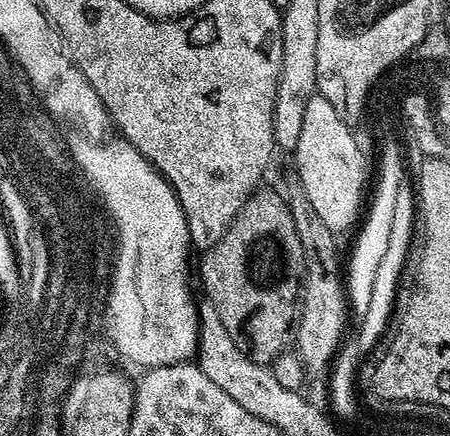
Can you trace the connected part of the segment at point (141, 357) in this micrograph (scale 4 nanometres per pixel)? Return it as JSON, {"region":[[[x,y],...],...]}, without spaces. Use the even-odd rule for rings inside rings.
{"region":[[[81,139],[71,142],[70,152],[77,170],[84,172],[84,177],[96,188],[95,196],[111,206],[119,222],[120,260],[114,263],[110,275],[122,273],[122,285],[118,279],[110,279],[110,290],[106,301],[110,305],[107,323],[110,324],[112,347],[128,361],[144,365],[145,370],[157,369],[163,365],[188,363],[197,356],[200,344],[200,315],[197,302],[192,302],[192,289],[188,286],[188,224],[180,206],[180,200],[171,185],[156,172],[156,168],[140,154],[129,141],[115,139]]]}

